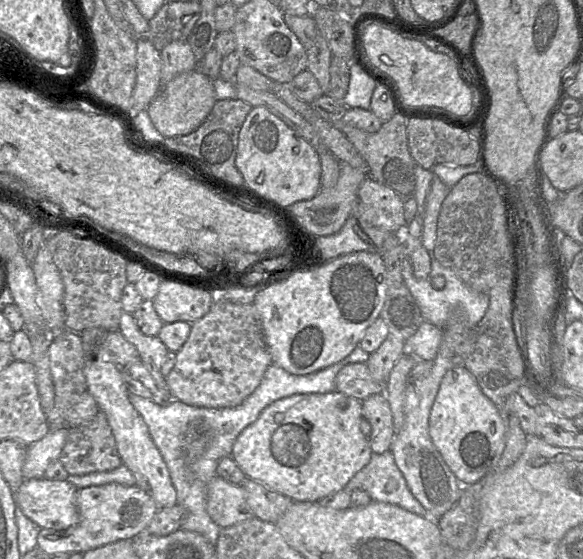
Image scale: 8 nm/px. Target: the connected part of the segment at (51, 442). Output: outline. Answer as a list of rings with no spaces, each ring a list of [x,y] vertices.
[[[51,427],[42,439],[27,447],[22,467],[24,480],[45,478],[48,465],[60,458],[69,429],[69,427]]]

